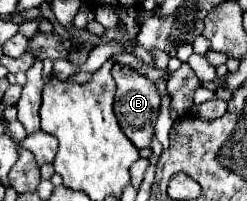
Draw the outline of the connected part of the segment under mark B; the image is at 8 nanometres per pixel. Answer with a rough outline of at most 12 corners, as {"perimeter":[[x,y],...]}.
{"perimeter":[[115,63],[115,115],[137,149],[149,149],[161,109],[153,81]]}

